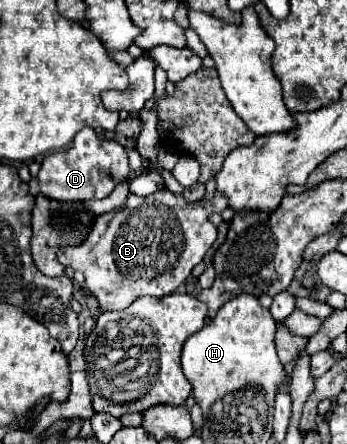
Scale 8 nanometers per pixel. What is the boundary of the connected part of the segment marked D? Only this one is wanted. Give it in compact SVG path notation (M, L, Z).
M84 128L74 138L74 146L64 152L48 154L38 172L40 194L58 200L58 202L76 202L76 200L92 200L106 198L114 186L128 176L128 154L122 144L116 140L100 140L92 128Z

